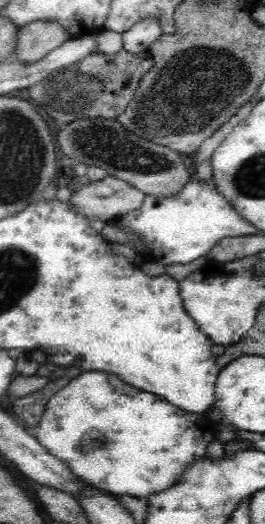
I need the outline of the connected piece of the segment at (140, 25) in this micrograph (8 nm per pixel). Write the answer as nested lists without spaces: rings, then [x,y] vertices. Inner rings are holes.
[[[159,16],[143,18],[141,22],[135,22],[135,26],[123,34],[123,50],[127,50],[129,54],[149,52],[149,48],[161,36],[163,36],[163,32],[161,32]]]

